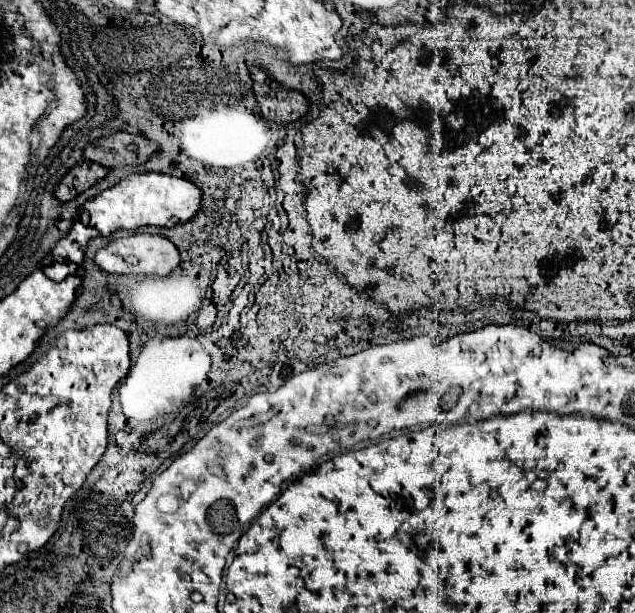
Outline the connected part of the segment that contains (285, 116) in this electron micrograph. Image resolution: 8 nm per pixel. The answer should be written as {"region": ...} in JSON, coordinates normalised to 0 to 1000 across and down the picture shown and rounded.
{"region":[[[406,106],[394,109],[400,129],[403,165],[413,178],[413,191],[428,197],[466,197],[479,191],[488,178],[488,165],[472,148],[454,148],[444,135],[428,129],[422,116]]]}

